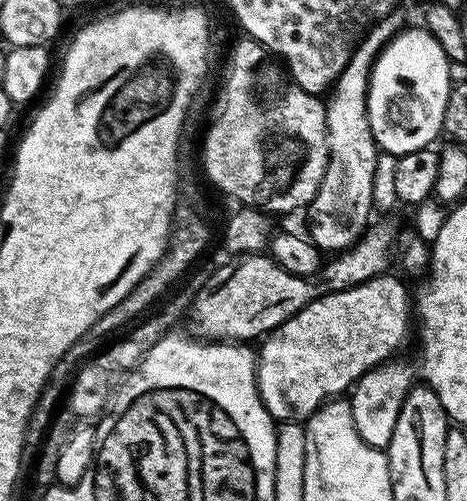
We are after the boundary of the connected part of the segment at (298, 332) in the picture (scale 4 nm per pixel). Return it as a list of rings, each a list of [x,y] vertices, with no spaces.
[[[377,276],[349,290],[315,298],[260,342],[261,350],[255,353],[257,393],[274,422],[304,422],[326,401],[348,394],[365,373],[400,354],[397,352],[411,337],[411,293],[399,278],[389,276]]]

